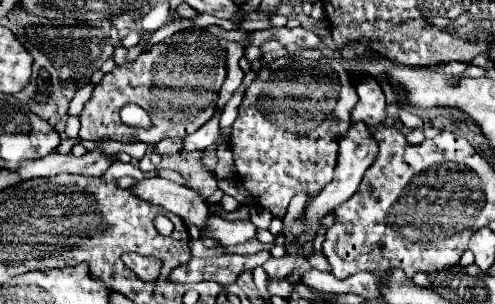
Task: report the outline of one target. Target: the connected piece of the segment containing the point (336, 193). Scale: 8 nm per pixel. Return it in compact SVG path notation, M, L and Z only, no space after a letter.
M357 123L357 125L351 125L347 135L341 137L339 141L339 159L337 159L337 169L335 169L335 177L333 181L315 197L307 203L305 207L305 215L303 215L303 233L311 233L311 231L317 231L319 225L321 225L321 219L335 211L335 207L339 207L341 203L345 203L347 199L351 199L351 195L358 190L361 180L365 174L365 171L371 167L371 163L375 161L375 155L379 153L379 145L377 141L373 139L373 133L369 131L367 125L363 123Z

